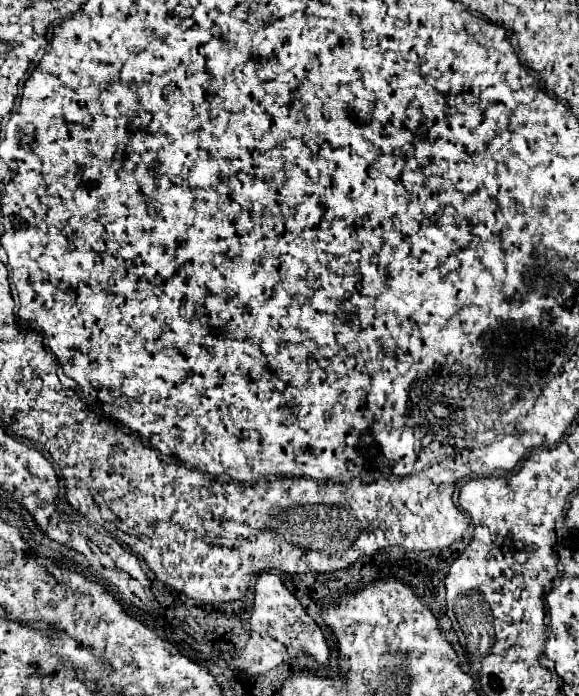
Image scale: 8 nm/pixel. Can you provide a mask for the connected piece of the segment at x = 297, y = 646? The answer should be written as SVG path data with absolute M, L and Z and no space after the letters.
M262 573L258 577L254 587L254 609L252 609L250 624L248 643L242 649L234 651L232 655L224 657L231 669L248 675L262 675L284 661L292 661L300 653L308 653L318 663L328 665L330 653L320 627L314 623L312 617L308 617L300 601L284 587L278 575Z

